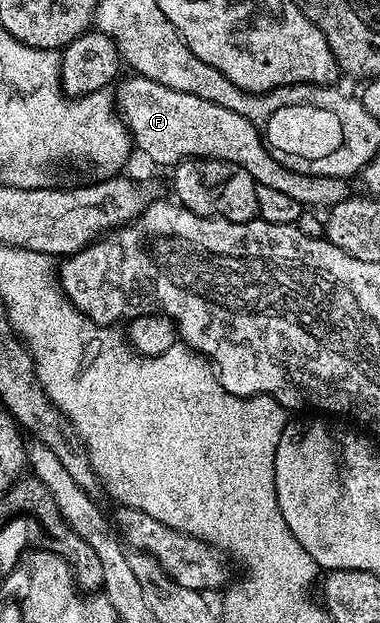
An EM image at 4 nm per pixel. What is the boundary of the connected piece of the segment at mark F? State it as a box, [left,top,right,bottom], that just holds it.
[116,74,351,210]

